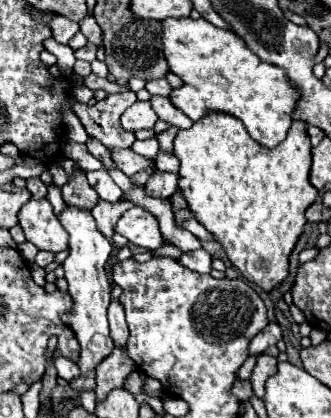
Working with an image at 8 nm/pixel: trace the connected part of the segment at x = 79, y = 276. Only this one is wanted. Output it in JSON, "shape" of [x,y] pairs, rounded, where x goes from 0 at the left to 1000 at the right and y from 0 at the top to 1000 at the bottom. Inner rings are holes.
{"shape":[[[199,493],[175,512],[175,526],[211,560],[211,598],[205,598],[211,608],[193,622],[187,641],[193,641],[199,670],[205,670],[205,703],[224,713],[224,746],[193,756],[193,770],[224,785],[230,809],[236,809],[236,818],[248,828],[242,861],[236,861],[236,876],[242,876],[248,895],[230,909],[211,914],[211,928],[230,943],[248,943],[260,933],[290,928],[290,919],[284,919],[284,880],[320,852],[332,852],[338,837],[344,837],[344,823],[338,823],[338,809],[332,809],[332,794],[326,794],[326,761],[320,761],[320,742],[326,742],[326,727],[332,727],[332,675],[320,670],[320,656],[314,656],[314,632],[332,617],[338,584],[296,550],[290,526],[284,526],[272,502]]]}

